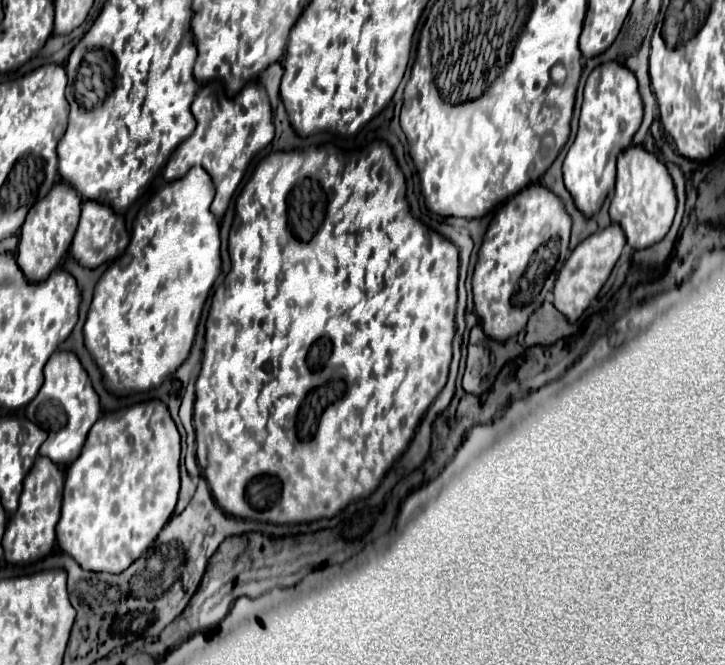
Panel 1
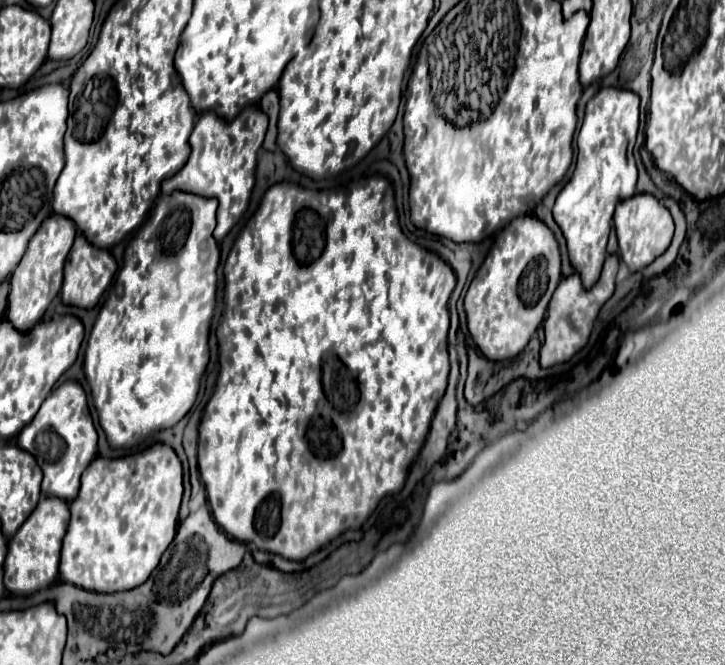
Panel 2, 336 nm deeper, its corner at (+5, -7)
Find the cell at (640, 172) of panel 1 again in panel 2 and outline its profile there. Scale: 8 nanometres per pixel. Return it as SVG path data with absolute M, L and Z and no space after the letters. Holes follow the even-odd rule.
M633 195L627 201L621 201L615 211L615 231L619 237L619 251L625 265L631 273L641 271L651 265L659 255L663 255L673 239L673 219L671 213L653 197L653 195Z

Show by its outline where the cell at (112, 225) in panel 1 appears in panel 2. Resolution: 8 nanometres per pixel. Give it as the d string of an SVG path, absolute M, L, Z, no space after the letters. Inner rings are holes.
M81 233L75 237L75 243L71 247L67 265L65 265L65 281L63 281L63 289L61 289L61 299L65 305L73 305L73 307L81 307L81 309L93 309L103 291L111 285L114 277L118 272L118 265L115 259L111 257L109 251L105 249L95 249Z

